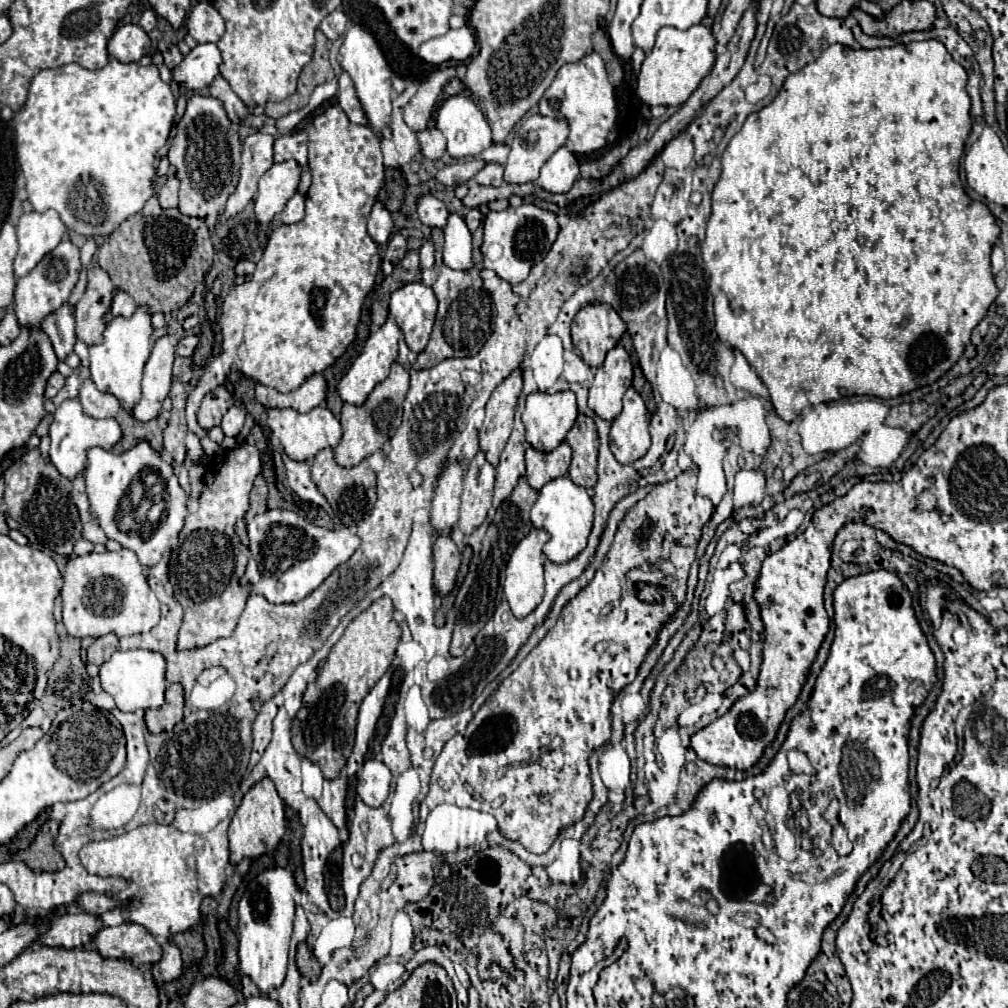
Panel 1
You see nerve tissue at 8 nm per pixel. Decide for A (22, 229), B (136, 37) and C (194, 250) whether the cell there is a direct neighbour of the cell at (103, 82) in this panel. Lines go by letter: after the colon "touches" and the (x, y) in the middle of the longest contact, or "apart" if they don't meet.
A: touches (58, 214)
B: touches (122, 61)
C: touches (126, 217)

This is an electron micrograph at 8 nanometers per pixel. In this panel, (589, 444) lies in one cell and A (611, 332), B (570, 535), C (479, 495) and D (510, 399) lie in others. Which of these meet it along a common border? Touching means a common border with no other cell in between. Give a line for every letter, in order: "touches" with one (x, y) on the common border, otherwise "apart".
A: apart
B: touches (576, 483)
C: apart
D: apart

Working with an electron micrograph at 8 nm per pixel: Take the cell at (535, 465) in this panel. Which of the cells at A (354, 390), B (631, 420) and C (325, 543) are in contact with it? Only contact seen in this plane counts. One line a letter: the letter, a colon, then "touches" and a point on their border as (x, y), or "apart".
A: apart
B: apart
C: apart

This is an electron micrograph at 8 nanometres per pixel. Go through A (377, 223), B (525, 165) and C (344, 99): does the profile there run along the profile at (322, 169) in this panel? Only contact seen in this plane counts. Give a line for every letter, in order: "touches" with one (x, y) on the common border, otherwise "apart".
A: touches (366, 226)
B: apart
C: touches (349, 118)

